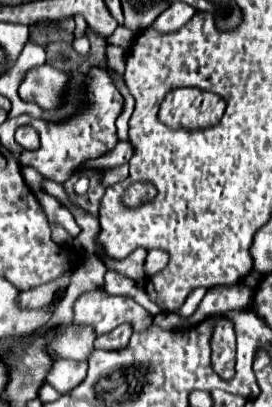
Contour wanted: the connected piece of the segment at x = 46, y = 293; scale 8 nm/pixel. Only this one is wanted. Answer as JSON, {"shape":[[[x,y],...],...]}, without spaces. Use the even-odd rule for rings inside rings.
{"shape":[[[64,273],[60,279],[54,279],[46,285],[40,285],[40,287],[34,287],[30,291],[24,291],[20,295],[20,305],[22,307],[30,307],[30,309],[38,309],[38,307],[44,307],[52,301],[54,293],[62,287],[66,287],[70,283],[70,273]]]}

